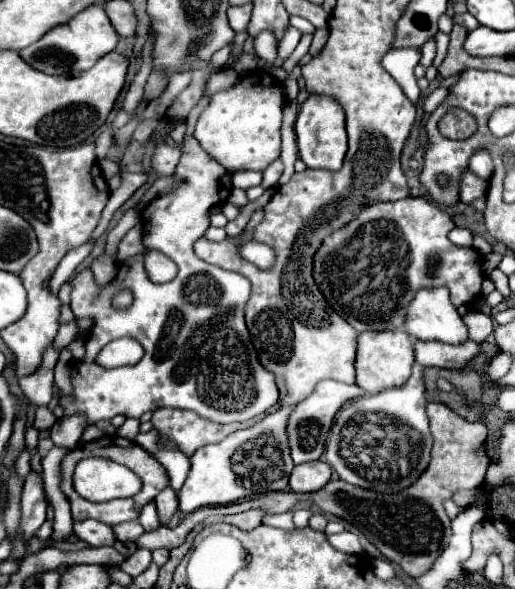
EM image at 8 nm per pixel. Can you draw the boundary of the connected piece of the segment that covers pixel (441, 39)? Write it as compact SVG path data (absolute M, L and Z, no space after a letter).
M438 32L438 34L436 34L436 44L438 44L438 54L436 54L434 62L432 62L432 66L434 66L434 68L438 68L438 66L440 66L440 62L444 60L444 56L446 56L446 48L448 48L448 34Z

